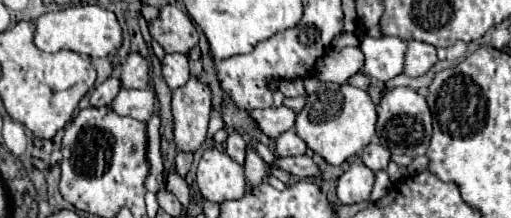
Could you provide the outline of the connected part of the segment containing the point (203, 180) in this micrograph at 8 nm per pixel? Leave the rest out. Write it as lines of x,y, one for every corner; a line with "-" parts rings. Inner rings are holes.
212,146
204,150
198,164
198,188
210,202
242,198
246,192
244,168
236,164
224,150

